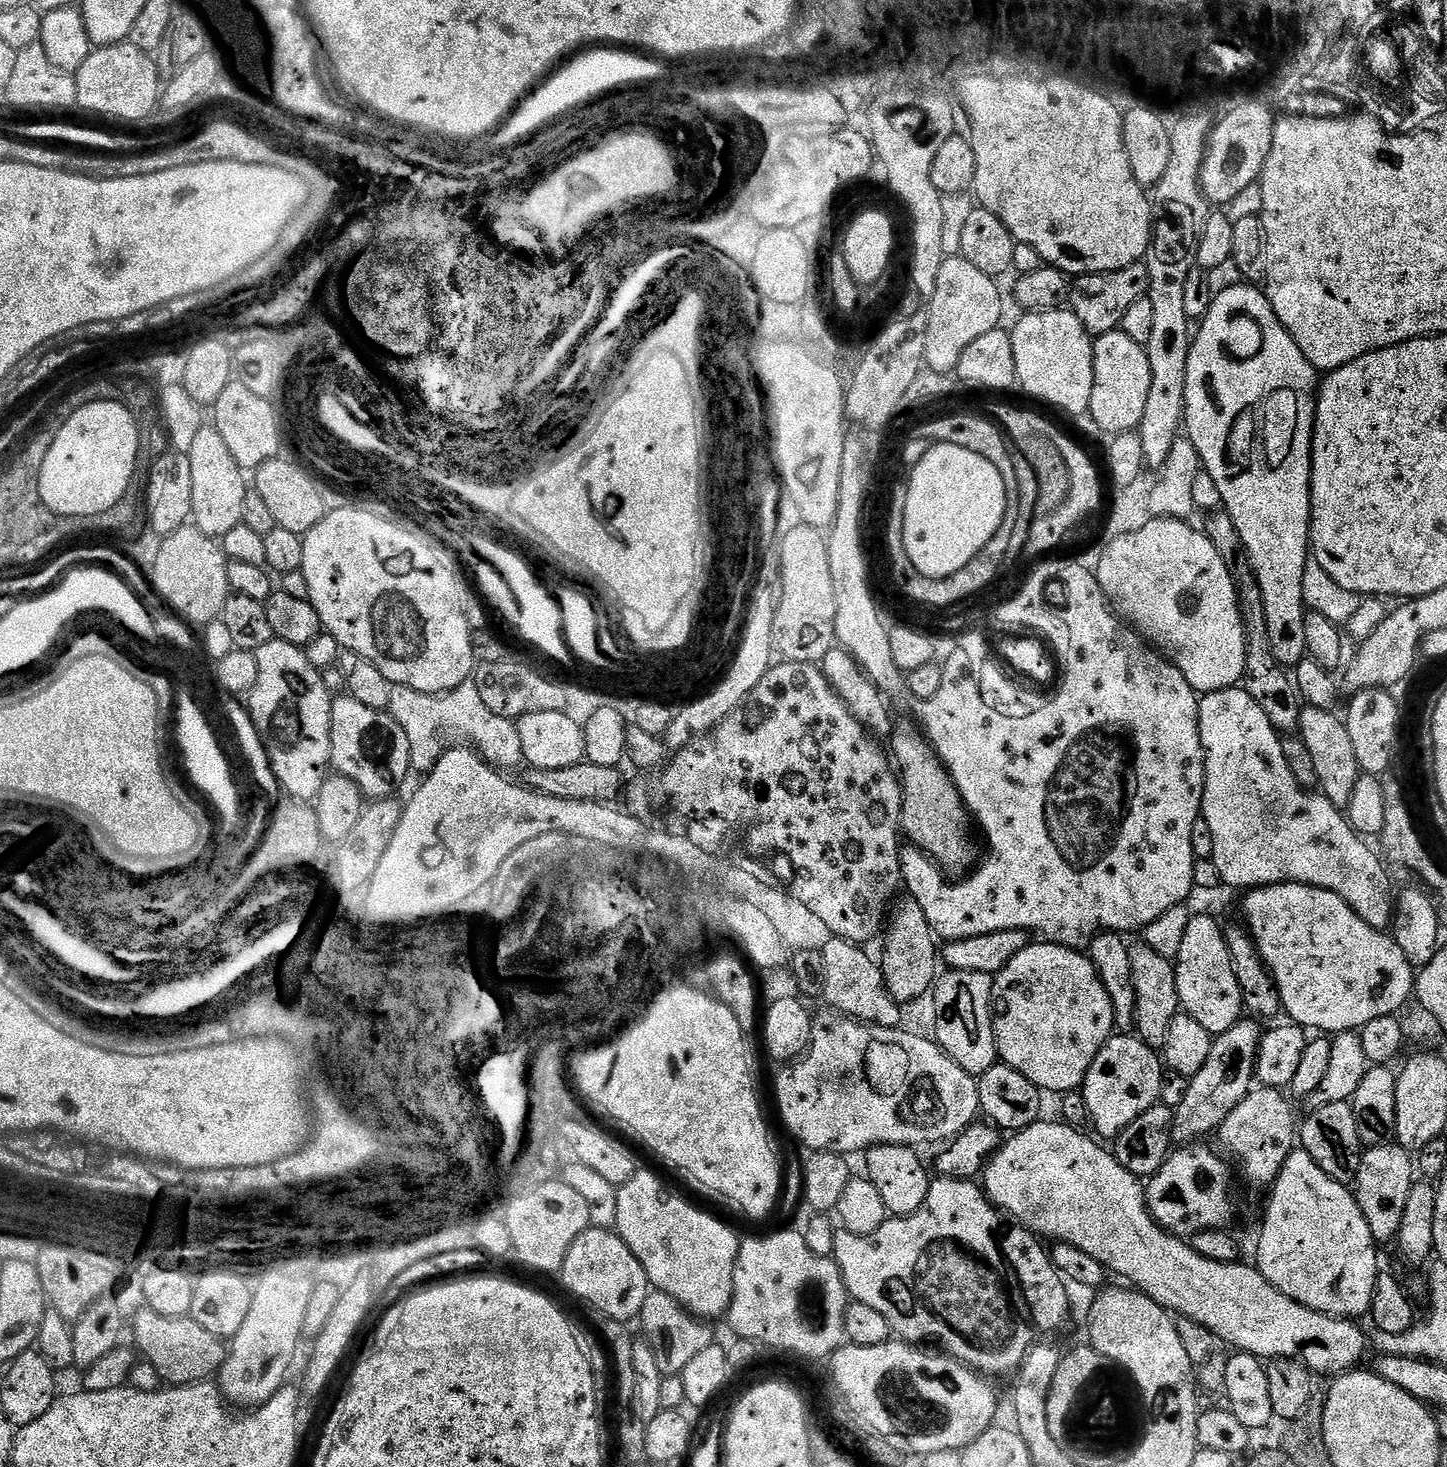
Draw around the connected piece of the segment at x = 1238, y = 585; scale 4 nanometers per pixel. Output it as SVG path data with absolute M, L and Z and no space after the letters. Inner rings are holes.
M1212 510L1207 513L1207 516L1208 521L1202 525L1202 531L1210 542L1214 542L1214 550L1226 566L1231 583L1234 585L1234 595L1240 602L1240 617L1244 623L1242 687L1250 694L1250 698L1254 698L1254 702L1258 702L1258 706L1262 706L1266 718L1270 718L1270 722L1277 730L1284 734L1295 733L1300 726L1302 699L1296 688L1293 673L1278 662L1270 646L1270 630L1266 622L1262 590L1248 561L1248 551L1242 546L1242 538L1227 512Z

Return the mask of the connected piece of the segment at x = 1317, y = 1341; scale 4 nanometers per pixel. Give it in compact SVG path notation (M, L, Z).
M1044 1118L1037 1123L1030 1125L1028 1128L1021 1128L1019 1132L1011 1133L1011 1135L1009 1135L1007 1139L1005 1139L1003 1143L1001 1143L999 1150L997 1150L996 1153L993 1154L991 1160L989 1160L988 1163L984 1165L982 1169L982 1187L984 1189L984 1192L988 1196L988 1199L991 1200L992 1203L995 1204L996 1207L999 1208L1001 1212L1011 1217L1013 1221L1023 1224L1024 1227L1027 1228L1029 1232L1036 1233L1037 1237L1045 1238L1044 1236L1049 1236L1049 1238L1052 1239L1052 1242L1060 1241L1066 1244L1072 1244L1074 1247L1078 1249L1078 1251L1085 1251L1086 1254L1090 1254L1091 1258L1096 1258L1098 1262L1100 1262L1102 1266L1106 1268L1109 1273L1114 1274L1114 1272L1117 1272L1118 1275L1126 1279L1123 1281L1126 1281L1129 1285L1132 1285L1135 1289L1138 1289L1139 1291L1143 1292L1145 1296L1148 1296L1154 1302L1158 1302L1160 1305L1162 1305L1163 1308L1168 1309L1169 1312L1175 1314L1177 1317L1185 1316L1186 1319L1193 1320L1194 1323L1201 1324L1201 1326L1204 1328L1209 1328L1209 1330L1212 1331L1213 1334L1216 1335L1218 1339L1225 1340L1225 1342L1228 1343L1230 1347L1232 1347L1232 1350L1235 1350L1236 1352L1249 1352L1249 1354L1252 1356L1259 1356L1261 1358L1267 1358L1268 1360L1299 1360L1300 1363L1308 1367L1309 1372L1315 1374L1317 1377L1328 1376L1327 1378L1335 1378L1343 1373L1353 1371L1353 1369L1355 1369L1357 1365L1359 1365L1356 1363L1358 1363L1359 1360L1363 1358L1364 1351L1366 1351L1367 1349L1369 1350L1370 1348L1369 1337L1366 1335L1366 1332L1363 1332L1363 1330L1360 1329L1358 1325L1356 1325L1359 1323L1353 1322L1351 1319L1348 1318L1337 1318L1334 1316L1327 1316L1326 1314L1322 1314L1321 1312L1315 1312L1314 1310L1310 1310L1309 1308L1307 1308L1306 1306L1302 1306L1298 1302L1294 1302L1286 1294L1282 1294L1281 1292L1279 1292L1276 1289L1276 1287L1273 1286L1273 1284L1271 1284L1271 1282L1269 1282L1269 1280L1267 1280L1267 1278L1260 1273L1259 1268L1255 1266L1249 1266L1248 1269L1244 1269L1242 1266L1243 1263L1240 1262L1223 1264L1222 1262L1218 1262L1217 1260L1211 1260L1210 1258L1206 1258L1202 1254L1198 1254L1196 1252L1196 1249L1192 1247L1191 1243L1189 1243L1187 1239L1184 1240L1184 1238L1181 1238L1179 1235L1168 1232L1160 1224L1157 1224L1154 1217L1152 1217L1151 1210L1148 1209L1148 1198L1146 1195L1146 1188L1145 1185L1142 1183L1141 1177L1135 1176L1134 1174L1130 1174L1130 1170L1126 1170L1126 1166L1122 1166L1121 1164L1119 1164L1119 1162L1116 1161L1115 1155L1113 1155L1113 1153L1109 1151L1109 1149L1107 1152L1106 1149L1099 1148L1099 1146L1095 1144L1095 1142L1097 1143L1097 1141L1093 1139L1091 1135L1089 1135L1090 1137L1084 1136L1088 1134L1085 1134L1083 1131L1081 1131L1081 1129L1072 1128L1069 1124L1065 1124L1063 1122L1055 1122L1055 1123L1056 1124L1051 1124L1051 1122L1047 1120L1047 1118Z

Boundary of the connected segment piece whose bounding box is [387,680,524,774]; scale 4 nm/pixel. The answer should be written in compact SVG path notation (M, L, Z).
M475 681L463 683L454 691L438 696L393 684L387 711L406 730L415 773L426 774L432 770L447 749L448 742L442 739L444 737L452 738L454 742L470 743L489 764L500 770L508 770L504 768L514 768L523 763L524 751L515 721L498 716L486 707L480 687Z

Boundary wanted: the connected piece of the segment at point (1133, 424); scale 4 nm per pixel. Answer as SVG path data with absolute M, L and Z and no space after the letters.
M1119 330L1095 337L1094 390L1090 394L1088 412L1092 420L1107 434L1135 432L1146 414L1146 398L1150 398L1150 358L1145 345L1134 342Z

